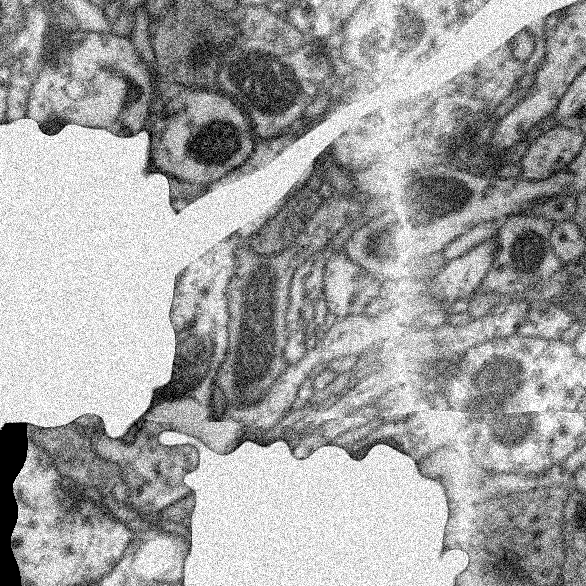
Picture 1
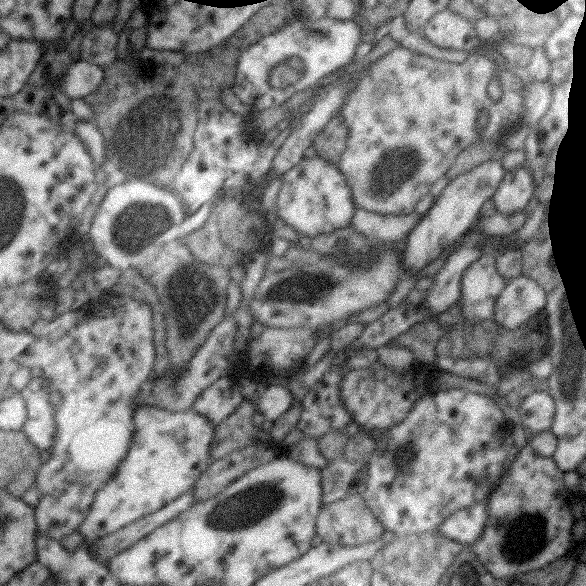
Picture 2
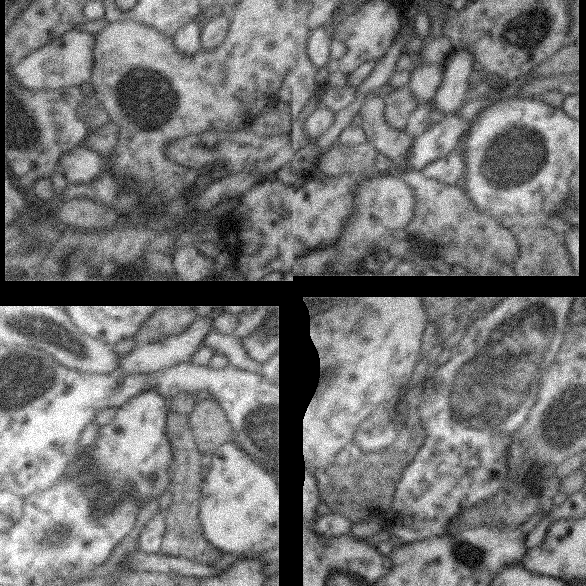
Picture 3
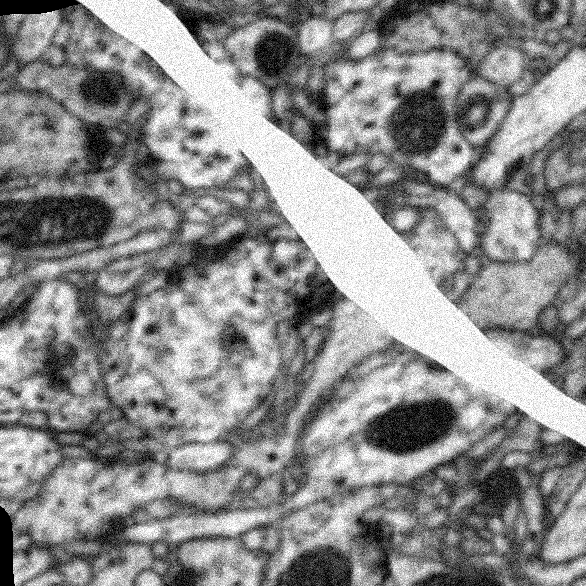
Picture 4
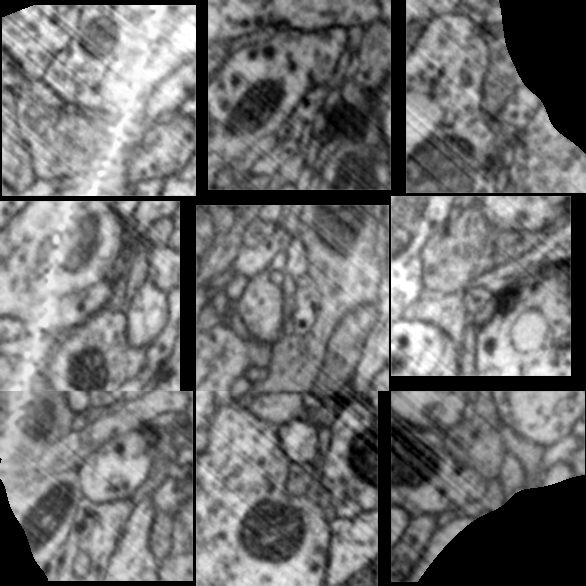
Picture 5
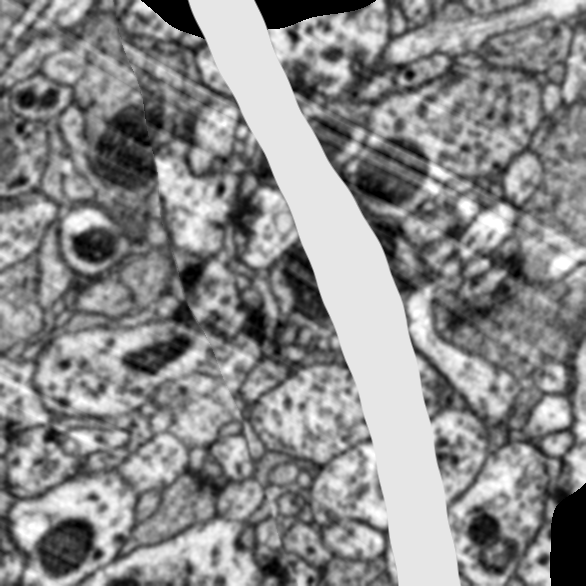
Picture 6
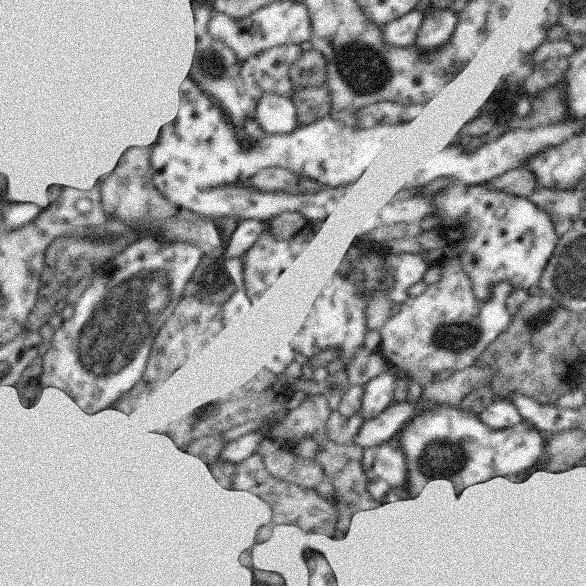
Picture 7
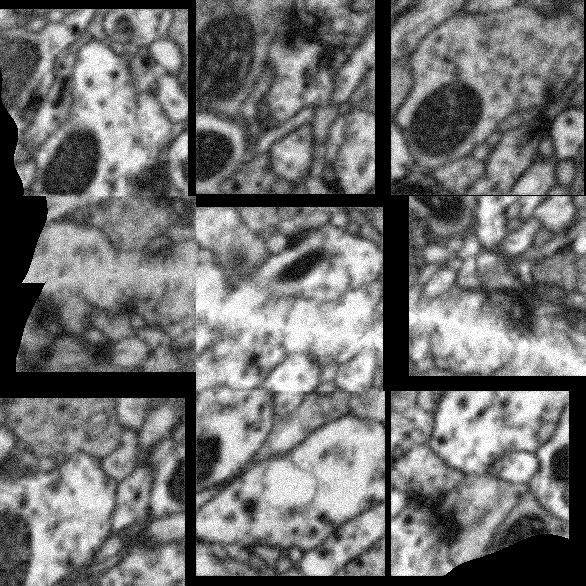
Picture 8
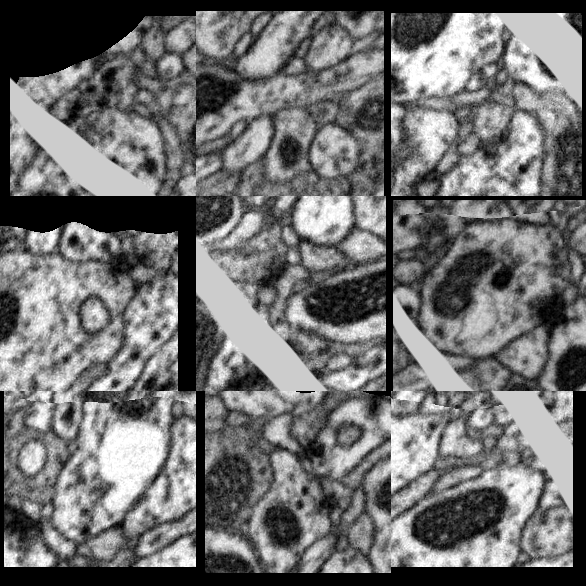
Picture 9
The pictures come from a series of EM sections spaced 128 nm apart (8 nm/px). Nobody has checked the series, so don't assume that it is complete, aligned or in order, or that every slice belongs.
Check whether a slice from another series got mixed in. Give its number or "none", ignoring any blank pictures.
4

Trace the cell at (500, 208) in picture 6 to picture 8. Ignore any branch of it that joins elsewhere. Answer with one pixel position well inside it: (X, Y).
(533, 189)

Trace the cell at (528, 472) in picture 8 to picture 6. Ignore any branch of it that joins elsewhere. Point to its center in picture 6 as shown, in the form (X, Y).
(348, 539)

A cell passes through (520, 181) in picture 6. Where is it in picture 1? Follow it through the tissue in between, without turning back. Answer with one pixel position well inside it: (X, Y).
(552, 153)

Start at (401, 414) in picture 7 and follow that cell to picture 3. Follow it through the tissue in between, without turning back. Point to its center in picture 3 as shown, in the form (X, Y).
(444, 138)

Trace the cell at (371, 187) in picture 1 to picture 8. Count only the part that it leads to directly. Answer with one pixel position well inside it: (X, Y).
(457, 177)

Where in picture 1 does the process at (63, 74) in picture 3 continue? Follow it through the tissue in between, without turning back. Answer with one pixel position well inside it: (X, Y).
(321, 13)

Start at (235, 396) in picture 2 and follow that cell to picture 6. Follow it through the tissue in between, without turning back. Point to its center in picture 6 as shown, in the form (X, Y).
(156, 469)

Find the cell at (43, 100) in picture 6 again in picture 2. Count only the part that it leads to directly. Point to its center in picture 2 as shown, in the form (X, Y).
(82, 81)

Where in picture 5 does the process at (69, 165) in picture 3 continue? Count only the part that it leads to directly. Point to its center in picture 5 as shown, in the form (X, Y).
(298, 440)

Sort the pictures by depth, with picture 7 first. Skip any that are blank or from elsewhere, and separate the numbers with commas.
7, 3, 5, 1, 9, 2, 8, 6

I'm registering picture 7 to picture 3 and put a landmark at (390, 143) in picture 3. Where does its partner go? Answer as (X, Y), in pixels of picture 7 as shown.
(330, 459)

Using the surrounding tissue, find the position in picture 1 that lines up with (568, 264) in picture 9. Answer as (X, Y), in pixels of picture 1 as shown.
(576, 373)

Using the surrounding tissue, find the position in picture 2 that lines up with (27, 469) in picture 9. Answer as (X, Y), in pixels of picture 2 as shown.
(0, 466)

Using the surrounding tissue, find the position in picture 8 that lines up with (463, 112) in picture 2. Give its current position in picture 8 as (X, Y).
(516, 60)

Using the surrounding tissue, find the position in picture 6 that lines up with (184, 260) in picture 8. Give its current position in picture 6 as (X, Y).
(48, 358)

